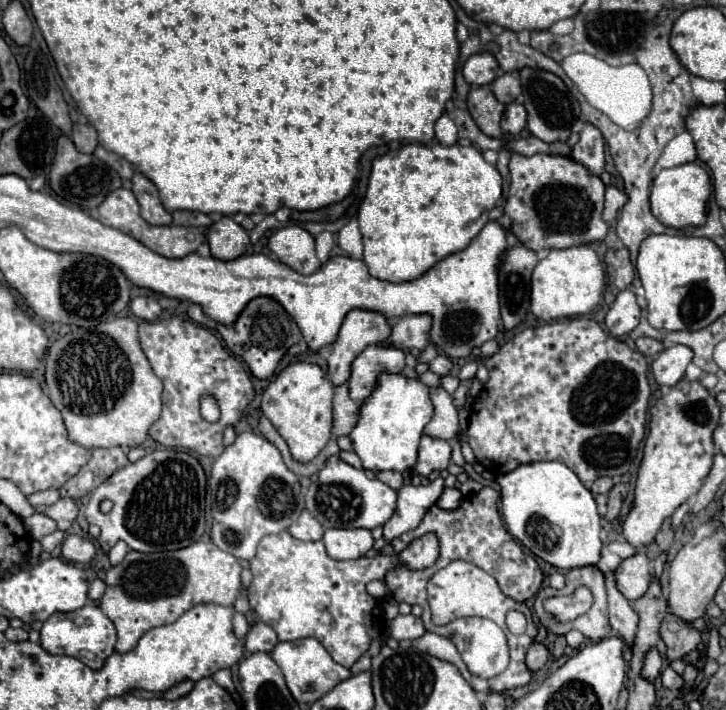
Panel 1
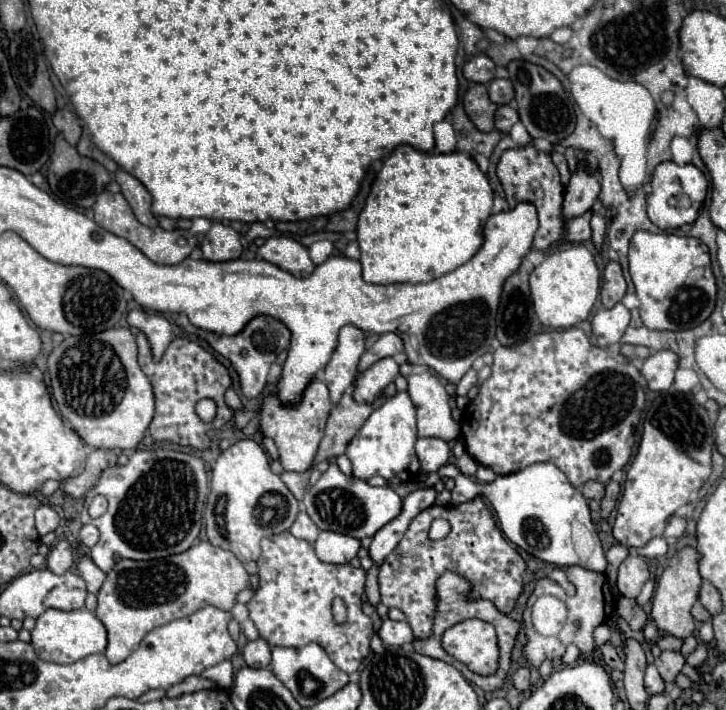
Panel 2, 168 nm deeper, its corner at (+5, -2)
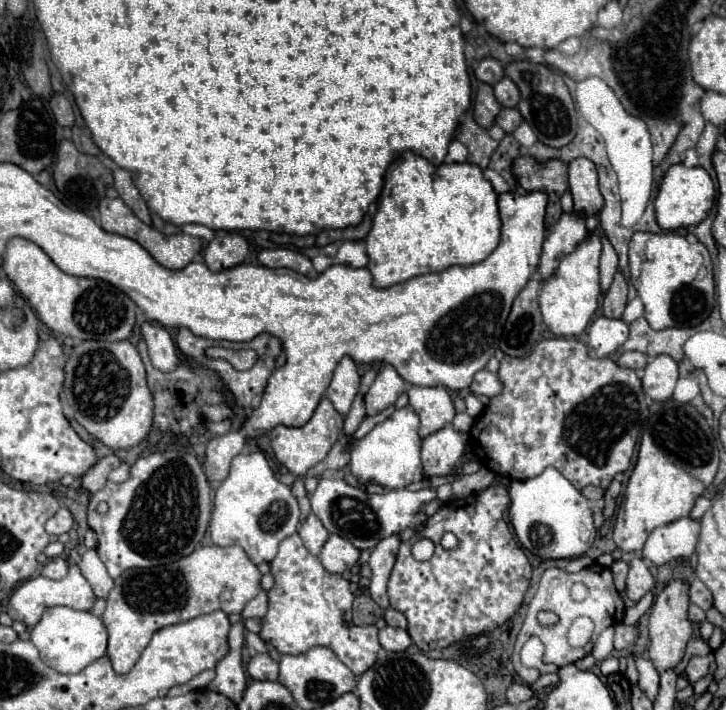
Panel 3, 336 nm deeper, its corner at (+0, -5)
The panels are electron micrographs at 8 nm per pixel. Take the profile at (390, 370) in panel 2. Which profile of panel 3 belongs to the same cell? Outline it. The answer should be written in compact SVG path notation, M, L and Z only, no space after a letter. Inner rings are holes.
M382 366L374 384L366 394L366 414L378 414L392 406L400 394L406 392L406 382L398 376L392 366Z

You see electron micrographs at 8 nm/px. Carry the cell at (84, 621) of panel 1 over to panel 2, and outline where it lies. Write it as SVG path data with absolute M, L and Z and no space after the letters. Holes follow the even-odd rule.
M47 609L39 619L35 629L31 631L31 643L39 659L53 663L75 663L87 655L103 653L107 647L107 631L105 625L97 619L93 611L77 609L77 611L59 611Z

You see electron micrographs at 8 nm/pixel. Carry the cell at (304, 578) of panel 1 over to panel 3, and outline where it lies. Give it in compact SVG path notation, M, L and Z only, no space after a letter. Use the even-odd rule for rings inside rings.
M294 534L286 540L280 542L278 554L272 560L272 574L274 574L274 588L268 592L270 604L268 612L262 618L262 630L260 630L260 640L264 640L268 646L274 646L280 654L304 654L314 646L326 646L336 652L336 656L356 674L364 674L377 660L378 653L382 650L378 642L378 628L376 626L354 626L350 612L352 612L352 600L354 594L350 592L350 582L344 580L342 576L328 574L322 566L322 562L310 554L300 536Z

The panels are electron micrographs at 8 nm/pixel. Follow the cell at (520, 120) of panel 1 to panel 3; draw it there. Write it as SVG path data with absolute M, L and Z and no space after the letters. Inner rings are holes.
M502 108L500 114L498 114L498 118L496 118L496 124L498 124L506 134L514 132L514 130L520 126L520 122L522 122L522 114L520 114L516 108Z

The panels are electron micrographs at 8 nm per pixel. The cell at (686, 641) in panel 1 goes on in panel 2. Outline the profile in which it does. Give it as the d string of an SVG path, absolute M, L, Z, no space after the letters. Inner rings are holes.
M663 651L655 659L655 667L659 669L659 673L665 679L665 683L673 683L683 665L685 665L685 657L679 651Z

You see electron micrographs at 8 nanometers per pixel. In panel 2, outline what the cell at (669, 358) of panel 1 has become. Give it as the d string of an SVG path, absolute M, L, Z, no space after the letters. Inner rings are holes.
M657 351L643 363L641 375L645 377L651 391L667 391L673 385L677 367L679 359L673 355L673 351Z

